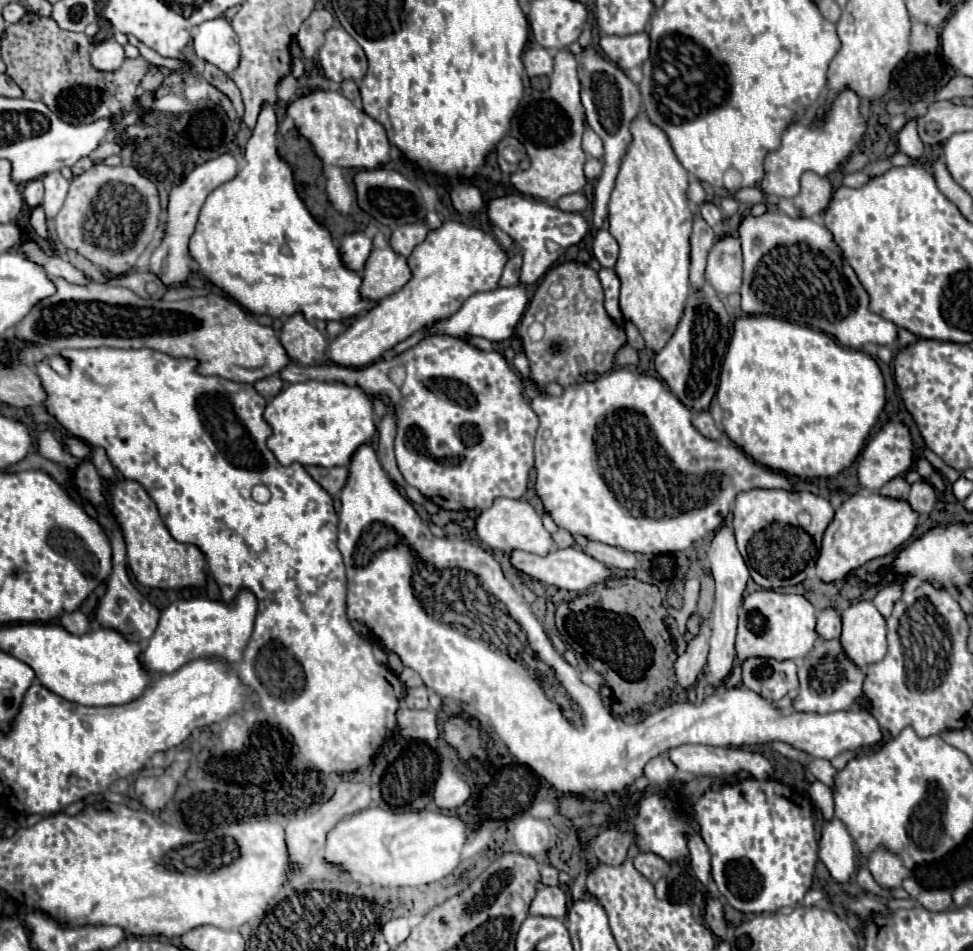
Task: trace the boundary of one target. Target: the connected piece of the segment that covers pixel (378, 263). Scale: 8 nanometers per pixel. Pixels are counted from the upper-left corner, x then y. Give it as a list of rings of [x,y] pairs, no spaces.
[[[391,247],[373,249],[365,261],[359,293],[367,301],[379,301],[397,293],[411,279],[405,257],[397,255]]]

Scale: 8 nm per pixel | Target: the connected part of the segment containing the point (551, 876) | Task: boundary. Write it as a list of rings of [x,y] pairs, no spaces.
[[[545,865],[543,869],[541,869],[541,883],[543,885],[557,885],[559,881],[557,881],[557,875],[559,875],[559,871],[553,867],[553,865]]]

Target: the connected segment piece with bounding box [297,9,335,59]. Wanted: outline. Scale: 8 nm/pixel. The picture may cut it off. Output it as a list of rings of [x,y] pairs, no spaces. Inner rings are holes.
[[[315,9],[301,25],[299,33],[297,33],[297,41],[299,41],[299,47],[303,51],[303,57],[305,59],[313,59],[315,53],[319,51],[321,43],[325,41],[325,31],[329,27],[333,27],[335,19],[329,11],[325,9]]]

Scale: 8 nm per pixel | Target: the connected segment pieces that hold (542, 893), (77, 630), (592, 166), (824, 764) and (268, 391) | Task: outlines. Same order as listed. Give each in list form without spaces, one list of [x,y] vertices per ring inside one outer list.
[[[543,887],[535,893],[529,915],[541,915],[541,917],[557,917],[563,919],[567,911],[567,897],[559,887]]]
[[[79,609],[73,611],[73,613],[61,615],[59,623],[61,623],[63,629],[67,629],[73,635],[85,635],[89,631],[89,621],[87,621],[87,617]]]
[[[593,157],[587,159],[587,163],[585,163],[585,177],[589,181],[595,181],[601,175],[601,171],[603,171],[603,165],[601,165],[599,159],[593,159]]]
[[[811,759],[805,765],[807,771],[811,771],[819,781],[823,781],[827,787],[833,787],[833,777],[835,777],[835,767],[827,759]]]
[[[271,375],[271,377],[265,377],[265,379],[255,381],[253,387],[269,401],[269,399],[273,399],[283,389],[283,381],[279,379],[279,375]]]

